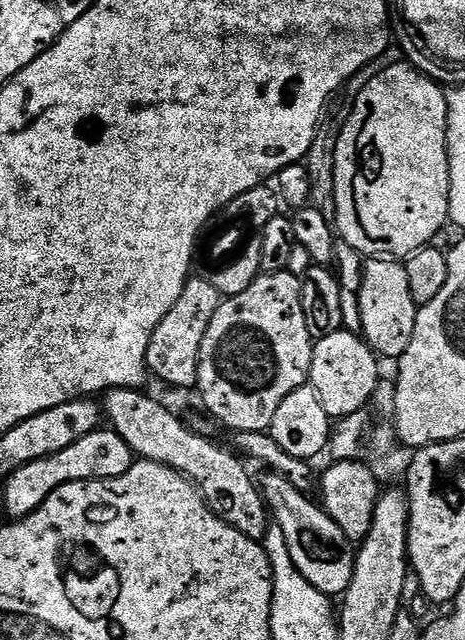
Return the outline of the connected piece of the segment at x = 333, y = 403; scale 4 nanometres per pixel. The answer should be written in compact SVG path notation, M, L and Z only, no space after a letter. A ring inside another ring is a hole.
M342 328L331 332L331 336L323 336L314 341L309 382L315 388L330 419L340 420L362 413L368 407L365 405L374 401L383 378L377 362L379 363L378 355L374 354L364 337L352 334L350 330Z

